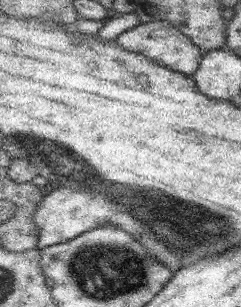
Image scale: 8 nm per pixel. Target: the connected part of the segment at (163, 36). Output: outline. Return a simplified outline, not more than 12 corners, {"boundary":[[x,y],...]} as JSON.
{"boundary":[[169,19],[118,38],[127,50],[191,76],[205,56]]}

